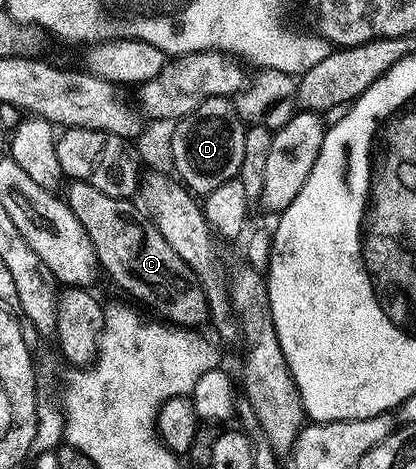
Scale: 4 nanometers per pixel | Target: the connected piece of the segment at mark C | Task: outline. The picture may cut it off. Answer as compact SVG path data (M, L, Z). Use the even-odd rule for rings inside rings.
M74 180L68 186L69 209L75 218L79 218L79 226L83 226L87 238L91 238L91 246L104 275L106 272L127 295L150 304L162 321L194 330L200 329L200 324L210 323L208 300L199 278L171 250L163 235L132 199L111 198L82 180Z

